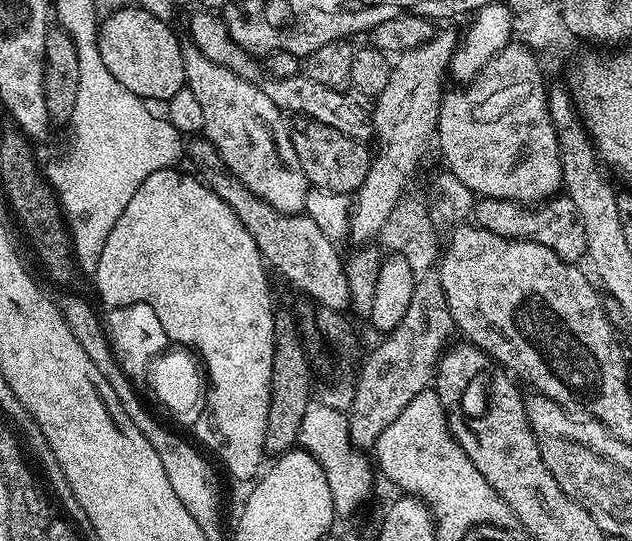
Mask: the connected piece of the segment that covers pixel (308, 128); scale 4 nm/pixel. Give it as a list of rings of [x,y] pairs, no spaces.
[[[298,118],[293,121],[290,137],[296,150],[296,158],[300,158],[300,166],[304,166],[304,174],[315,189],[343,194],[357,193],[358,187],[362,185],[368,174],[372,159],[371,149],[366,149],[367,145],[363,141],[348,138],[348,134],[340,134],[340,130],[332,130],[332,126],[324,126],[324,122],[305,118]]]

